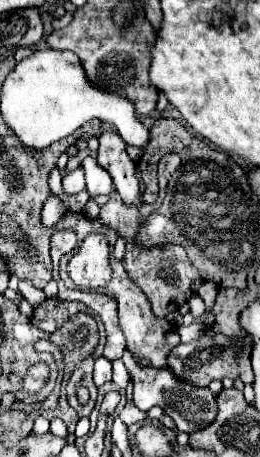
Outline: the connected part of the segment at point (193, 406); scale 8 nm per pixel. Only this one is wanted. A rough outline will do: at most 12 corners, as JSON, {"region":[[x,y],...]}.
{"region":[[138,366],[134,380],[134,404],[160,406],[186,434],[216,418],[210,388],[184,384],[168,368]]}

